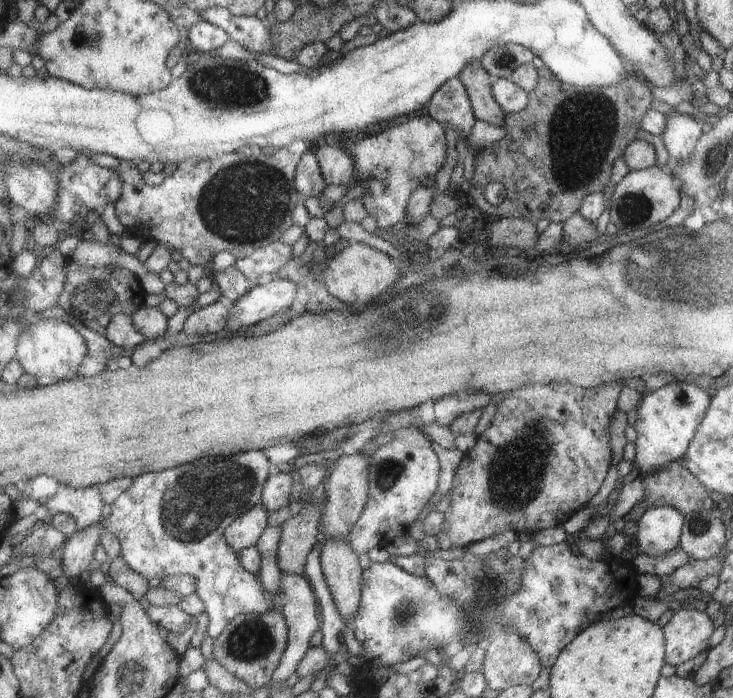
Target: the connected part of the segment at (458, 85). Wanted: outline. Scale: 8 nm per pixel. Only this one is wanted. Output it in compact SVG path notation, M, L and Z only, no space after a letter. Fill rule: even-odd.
M453 78L443 88L439 88L427 108L429 116L439 120L441 124L449 122L463 140L469 136L477 122L471 96L461 78Z

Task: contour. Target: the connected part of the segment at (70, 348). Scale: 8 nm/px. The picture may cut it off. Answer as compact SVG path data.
M49 318L37 320L33 324L25 324L25 330L21 332L17 346L17 360L23 364L25 374L47 378L49 382L75 380L87 354L89 354L87 340L73 324L61 320L49 320Z

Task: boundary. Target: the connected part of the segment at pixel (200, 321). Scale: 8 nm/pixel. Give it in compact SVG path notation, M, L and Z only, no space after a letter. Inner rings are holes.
M219 298L215 304L193 312L185 324L185 330L189 334L211 334L211 332L219 334L221 330L229 328L229 320L231 320L229 310L231 310L231 304Z

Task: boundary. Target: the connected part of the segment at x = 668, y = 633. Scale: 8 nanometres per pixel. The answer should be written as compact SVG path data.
M687 606L669 618L663 626L663 636L667 640L667 664L679 666L685 660L709 650L709 636L715 630L705 612Z

